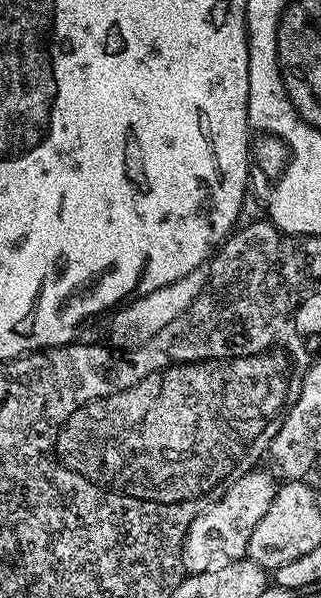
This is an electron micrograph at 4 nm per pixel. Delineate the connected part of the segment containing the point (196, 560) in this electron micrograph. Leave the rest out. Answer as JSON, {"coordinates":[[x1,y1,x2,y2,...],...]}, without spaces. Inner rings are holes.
{"coordinates":[[269,469,250,470,220,500,216,500,204,513,198,514,188,528,182,542,182,565,187,575,203,574,216,566,236,562,247,557,246,545,252,536,252,528,260,524,264,512,272,505,279,483]]}

